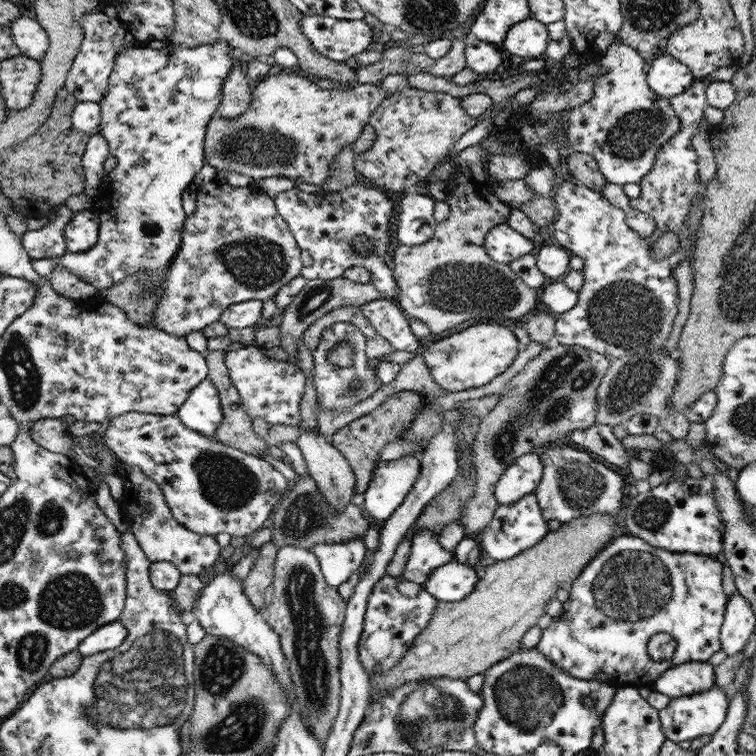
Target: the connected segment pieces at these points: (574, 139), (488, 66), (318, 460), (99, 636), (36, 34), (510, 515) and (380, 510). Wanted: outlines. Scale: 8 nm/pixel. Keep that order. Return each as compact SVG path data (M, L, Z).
M614 42L605 50L600 60L602 75L595 80L593 96L588 102L569 109L568 126L563 136L566 137L566 148L588 153L595 158L600 172L608 183L618 185L636 184L650 172L656 153L672 136L680 134L680 119L676 116L668 98L654 93L648 86L645 76L648 62L644 61L632 47Z
M473 37L466 41L464 50L466 66L480 77L487 76L505 63L505 55L499 46Z
M302 430L300 438L295 443L301 450L308 474L316 480L316 487L323 503L335 508L336 511L344 511L355 494L356 479L349 462L335 446L332 446L331 442L324 439L318 430Z
M120 619L109 625L102 626L98 631L92 633L79 646L78 652L84 657L118 648L128 635L128 628L123 624L123 620Z
M20 16L9 27L12 40L21 54L41 61L49 46L49 37L42 26L36 20Z
M532 493L510 506L499 506L492 521L475 537L480 544L483 556L488 556L496 562L506 561L520 555L520 552L538 544L548 531L547 522L544 522L536 496Z
M416 455L398 460L378 460L363 493L364 509L374 519L385 522L402 505L420 476L421 463Z

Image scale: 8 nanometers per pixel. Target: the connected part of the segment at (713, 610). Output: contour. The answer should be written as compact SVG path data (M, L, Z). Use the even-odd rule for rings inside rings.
M630 534L622 535L607 545L588 565L586 565L586 568L578 575L578 578L575 578L567 585L569 598L563 604L562 616L558 617L558 619L552 619L553 622L551 626L548 626L548 628L542 631L542 637L535 646L535 649L574 678L598 680L616 689L626 686L632 686L638 689L642 686L653 686L655 680L669 668L678 666L684 662L707 662L712 654L721 649L720 633L728 600L728 596L724 592L723 587L724 565L725 564L719 557L704 553L691 553L688 551L660 550L660 548L650 546L650 544L644 543L640 538L631 536ZM658 632L670 634L677 642L677 647L670 661L654 661L650 655L648 655L646 644L648 644L648 640L650 640L654 634L658 634Z

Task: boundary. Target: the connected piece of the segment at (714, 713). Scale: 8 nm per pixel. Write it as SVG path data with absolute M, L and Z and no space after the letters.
M715 685L704 692L672 698L668 706L659 710L660 726L665 738L678 743L682 740L691 741L693 738L706 734L713 735L725 721L727 715L729 703L724 691L725 689Z

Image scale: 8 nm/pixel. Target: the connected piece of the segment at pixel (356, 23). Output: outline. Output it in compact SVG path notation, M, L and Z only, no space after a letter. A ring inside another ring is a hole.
M302 16L300 31L322 56L335 62L368 50L373 43L371 26L362 20L338 20L328 16Z

